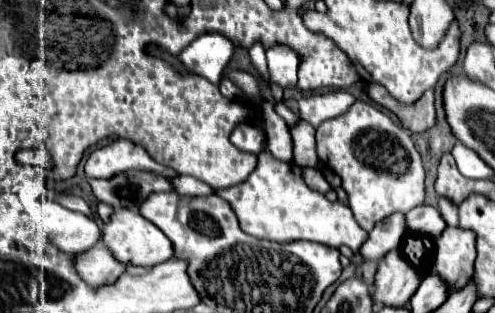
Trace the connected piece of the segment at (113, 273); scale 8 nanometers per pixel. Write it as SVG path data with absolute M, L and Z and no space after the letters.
M93 246L91 250L83 252L83 256L77 258L75 266L91 286L115 282L125 272L125 264L117 262L105 246Z

